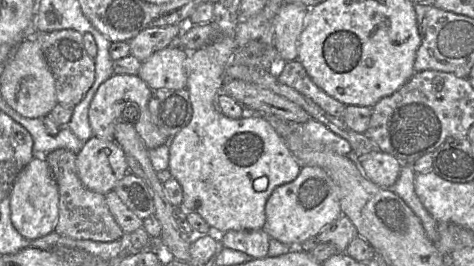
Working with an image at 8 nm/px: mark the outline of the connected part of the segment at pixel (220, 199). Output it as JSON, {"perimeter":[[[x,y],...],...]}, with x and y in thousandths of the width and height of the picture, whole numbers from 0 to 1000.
{"perimeter":[[[492,90],[487,124],[477,124],[466,154],[397,195],[390,229],[392,335],[405,391],[405,440],[401,459],[357,530],[354,639],[384,703],[382,774],[388,782],[390,805],[409,797],[422,808],[443,853],[439,880],[462,895],[462,902],[483,865],[557,861],[559,778],[574,722],[584,703],[620,680],[637,632],[559,436],[519,429],[511,444],[487,447],[462,414],[460,357],[479,301],[481,226],[496,184]]]}

